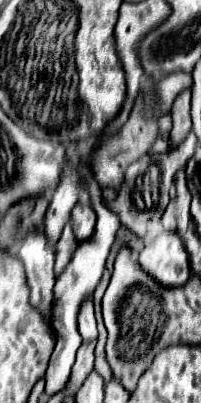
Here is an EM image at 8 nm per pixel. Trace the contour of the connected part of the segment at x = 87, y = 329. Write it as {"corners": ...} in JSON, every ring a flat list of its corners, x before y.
{"corners":[[86,297,82,301,82,305,80,305,80,313,78,313,78,333,82,335,84,343,98,337,96,319,94,319,94,307,92,307,92,297]]}

